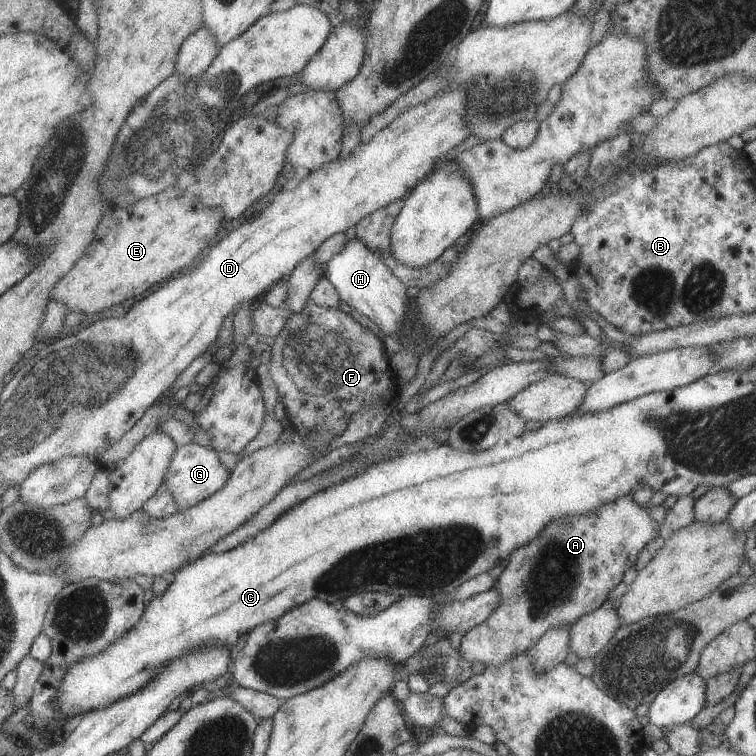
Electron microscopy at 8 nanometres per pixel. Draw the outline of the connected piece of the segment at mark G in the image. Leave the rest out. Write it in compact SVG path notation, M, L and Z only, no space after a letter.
M189 442L183 446L176 446L173 450L162 485L167 486L178 509L185 510L214 494L227 482L227 478L229 470L219 462L218 454L213 449Z

